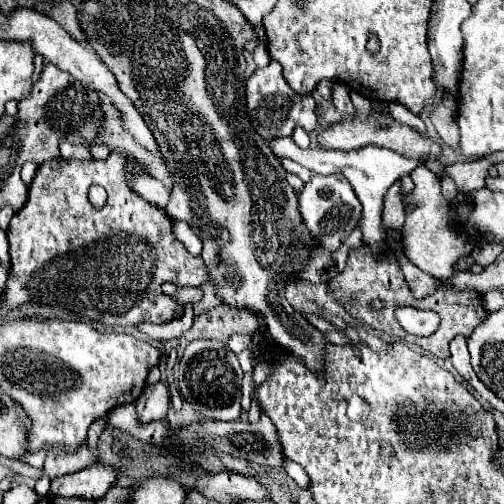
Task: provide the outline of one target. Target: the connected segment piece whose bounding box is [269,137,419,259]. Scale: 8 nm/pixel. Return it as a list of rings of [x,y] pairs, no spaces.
[[[275,137],[269,141],[273,153],[279,159],[291,159],[303,167],[307,167],[309,171],[317,173],[317,175],[343,175],[351,187],[355,189],[355,195],[359,197],[359,203],[363,205],[363,219],[361,219],[361,233],[363,233],[363,243],[371,249],[371,253],[375,255],[375,259],[379,259],[381,253],[381,243],[385,239],[385,227],[381,223],[381,213],[383,213],[383,197],[387,193],[387,189],[405,175],[411,174],[415,169],[415,165],[419,165],[419,161],[411,161],[405,157],[395,155],[389,149],[381,149],[381,147],[365,147],[359,151],[327,151],[327,149],[299,149],[295,145],[295,141],[291,137]]]

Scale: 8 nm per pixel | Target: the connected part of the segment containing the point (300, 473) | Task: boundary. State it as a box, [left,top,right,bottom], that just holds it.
[283,457,309,487]

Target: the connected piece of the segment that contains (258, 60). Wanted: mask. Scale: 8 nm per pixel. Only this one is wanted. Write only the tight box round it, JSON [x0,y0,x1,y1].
[253,42,271,68]

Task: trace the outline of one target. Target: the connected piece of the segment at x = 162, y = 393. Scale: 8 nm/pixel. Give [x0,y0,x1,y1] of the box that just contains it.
[135,381,169,423]

